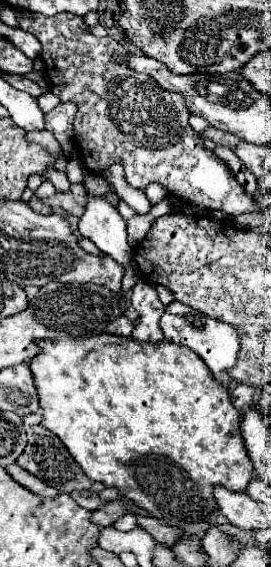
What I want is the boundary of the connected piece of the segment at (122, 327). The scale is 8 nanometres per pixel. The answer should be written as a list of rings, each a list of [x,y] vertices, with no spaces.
[[[124,314],[118,316],[114,322],[110,322],[110,326],[106,326],[106,332],[118,334],[118,336],[130,336],[132,330],[134,330],[134,324],[132,324],[130,318],[126,318]]]

